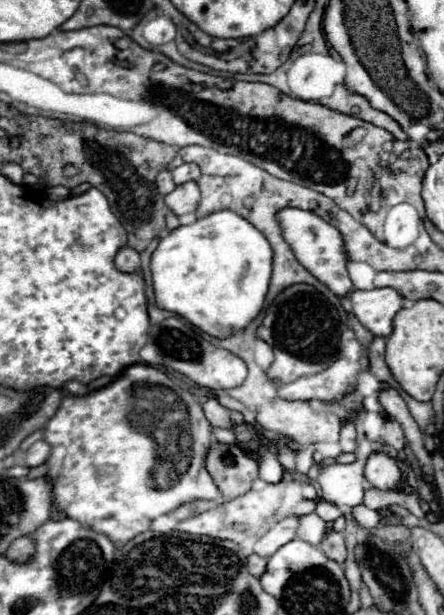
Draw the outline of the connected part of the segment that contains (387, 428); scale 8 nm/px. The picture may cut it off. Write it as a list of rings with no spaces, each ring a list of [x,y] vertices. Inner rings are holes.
[[[385,419],[385,425],[381,429],[381,439],[387,445],[391,445],[393,449],[397,449],[397,451],[401,451],[407,445],[405,435],[403,435],[403,429],[399,427],[399,423],[395,419]]]

